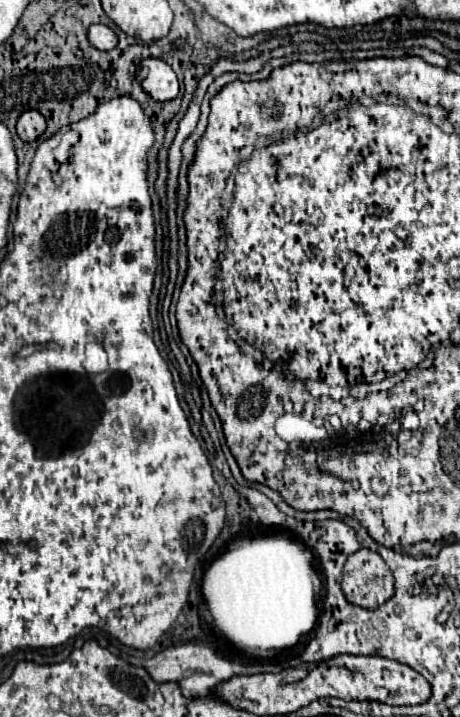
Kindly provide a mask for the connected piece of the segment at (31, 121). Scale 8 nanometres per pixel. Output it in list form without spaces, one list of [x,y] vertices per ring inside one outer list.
[[[24,111],[18,117],[16,131],[18,131],[18,137],[22,141],[32,143],[32,141],[36,141],[46,131],[46,119],[38,111]]]

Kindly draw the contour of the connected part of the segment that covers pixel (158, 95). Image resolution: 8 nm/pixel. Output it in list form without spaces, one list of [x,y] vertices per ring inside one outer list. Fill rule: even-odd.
[[[148,57],[142,61],[146,77],[140,77],[140,87],[154,101],[170,101],[178,95],[178,79],[168,63],[162,59]]]

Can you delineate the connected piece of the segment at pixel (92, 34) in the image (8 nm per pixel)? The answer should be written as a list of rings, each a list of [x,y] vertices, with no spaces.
[[[92,25],[88,31],[88,39],[96,49],[114,49],[118,45],[116,33],[108,25]]]

